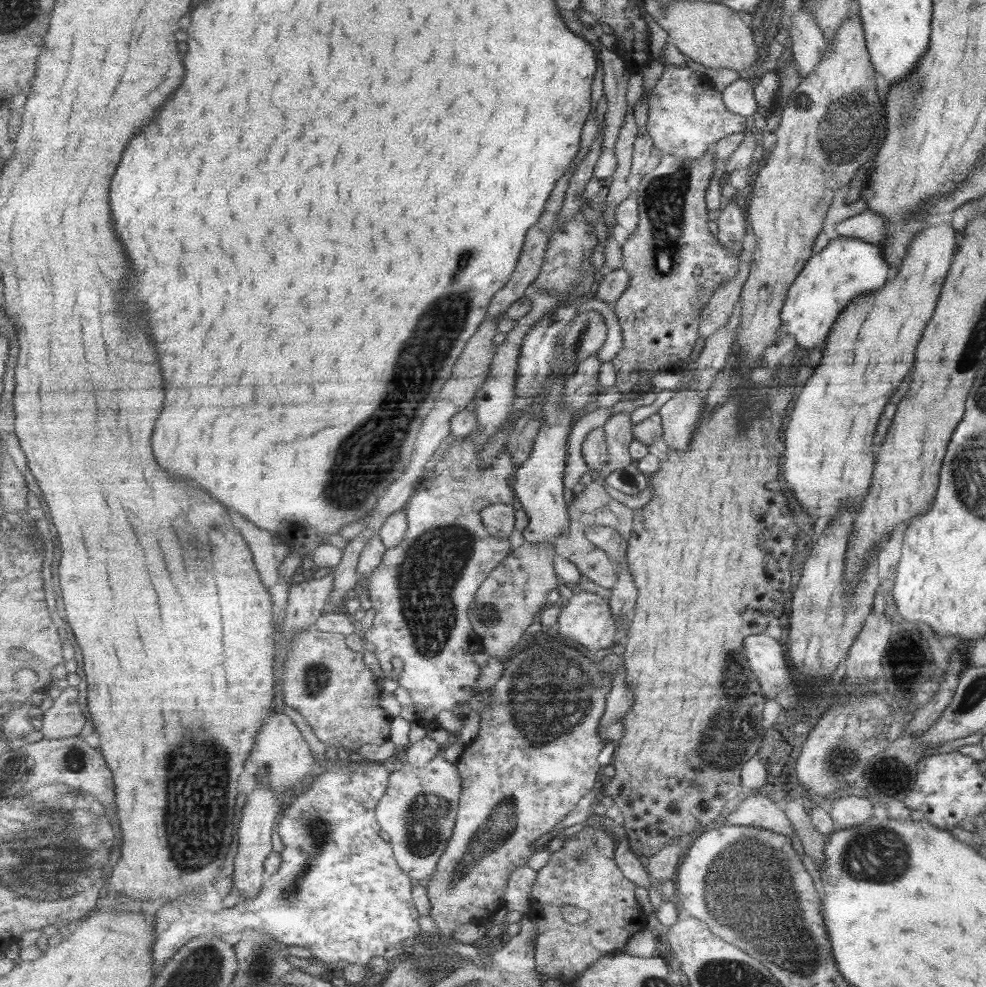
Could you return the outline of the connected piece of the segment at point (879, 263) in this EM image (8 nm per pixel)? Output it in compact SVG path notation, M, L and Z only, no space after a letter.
M847 236L833 238L819 254L811 255L788 290L781 309L781 320L786 322L788 335L794 337L797 345L808 352L818 346L823 350L832 326L842 311L856 297L882 289L882 285L893 274L885 258L881 245Z

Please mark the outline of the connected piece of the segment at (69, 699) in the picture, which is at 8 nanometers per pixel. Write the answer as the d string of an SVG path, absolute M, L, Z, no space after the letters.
M77 686L63 690L54 705L44 714L42 731L45 738L58 739L82 736L84 724L88 722L84 708L80 706L82 692Z

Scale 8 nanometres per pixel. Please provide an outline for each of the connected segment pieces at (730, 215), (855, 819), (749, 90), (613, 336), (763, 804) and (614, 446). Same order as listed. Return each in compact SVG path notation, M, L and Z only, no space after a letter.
M739 197L731 198L721 212L716 224L718 224L718 238L721 245L731 250L737 257L743 250L742 242L746 236L746 221L744 221L744 206Z
M849 795L826 803L833 822L838 822L840 828L850 828L864 824L874 815L873 800L866 797Z
M748 76L733 81L721 92L726 108L740 116L747 117L754 115L757 112L758 105L755 101L753 87Z
M596 297L586 300L584 304L580 306L578 312L581 314L590 310L600 310L600 312L604 314L606 322L608 322L608 340L606 340L606 346L598 352L598 358L604 363L613 361L625 345L623 328L621 327L621 322L615 312L616 310L614 306L612 307L605 301L597 299Z
M760 791L744 793L732 813L721 824L746 825L792 836L794 827L786 814Z
M620 413L610 417L605 424L610 449L610 464L600 470L600 475L608 475L619 468L630 466L636 459L631 453L631 444L635 441L634 422L630 414Z

